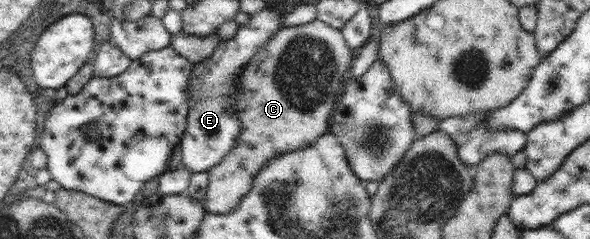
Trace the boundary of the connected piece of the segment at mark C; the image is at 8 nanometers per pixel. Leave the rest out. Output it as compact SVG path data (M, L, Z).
M318 18L304 25L282 26L268 43L258 48L252 60L244 66L242 77L236 82L232 111L240 115L242 123L238 140L220 163L207 172L209 185L204 205L208 213L225 215L240 206L240 201L250 190L252 181L270 159L280 153L295 151L296 148L304 150L328 132L332 110L336 109L343 90L344 73L349 71L354 58L355 53L346 43L341 30Z

